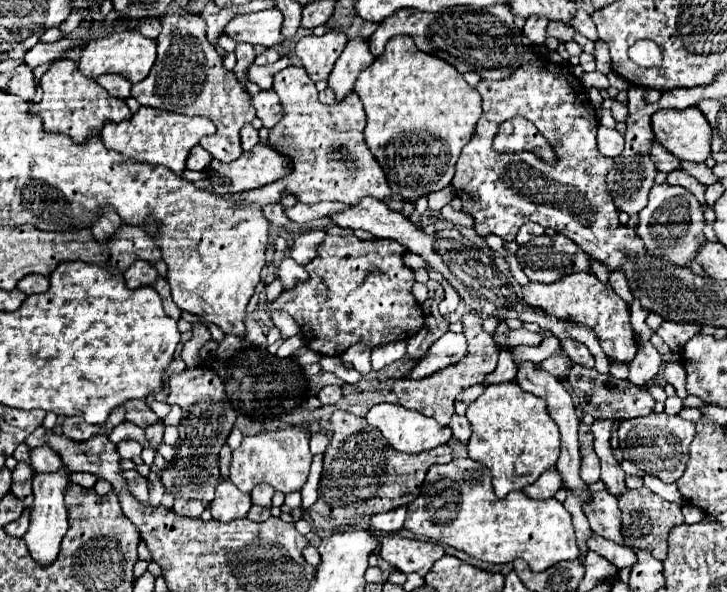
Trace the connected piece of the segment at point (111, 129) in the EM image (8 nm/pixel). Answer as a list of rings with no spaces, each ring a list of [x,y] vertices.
[[[140,107],[130,119],[122,123],[106,123],[102,127],[102,143],[108,149],[118,151],[124,157],[130,157],[138,163],[164,165],[176,175],[180,175],[186,169],[188,151],[204,135],[212,135],[214,131],[216,131],[214,123],[206,117],[188,117],[188,115],[178,115],[178,113],[154,109],[154,107]]]

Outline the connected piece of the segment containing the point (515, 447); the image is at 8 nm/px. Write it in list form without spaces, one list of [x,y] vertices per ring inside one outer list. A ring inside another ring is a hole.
[[[500,383],[488,385],[466,411],[466,417],[472,423],[468,455],[490,469],[498,499],[534,483],[558,461],[560,433],[556,423],[548,417],[544,405],[544,399],[522,391],[516,383]]]

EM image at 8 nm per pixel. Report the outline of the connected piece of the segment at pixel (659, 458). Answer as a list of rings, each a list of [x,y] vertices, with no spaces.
[[[650,413],[646,417],[634,417],[626,419],[618,427],[618,439],[620,439],[620,449],[624,451],[624,459],[632,461],[638,469],[662,479],[664,483],[674,483],[682,477],[688,461],[688,445],[692,443],[696,431],[692,421],[682,421],[678,415],[666,415],[666,413]]]

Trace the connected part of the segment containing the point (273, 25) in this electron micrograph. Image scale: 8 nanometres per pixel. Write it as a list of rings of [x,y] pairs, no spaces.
[[[278,9],[236,15],[226,25],[224,33],[230,35],[236,43],[244,41],[250,45],[272,47],[282,43],[282,21],[284,17]]]

